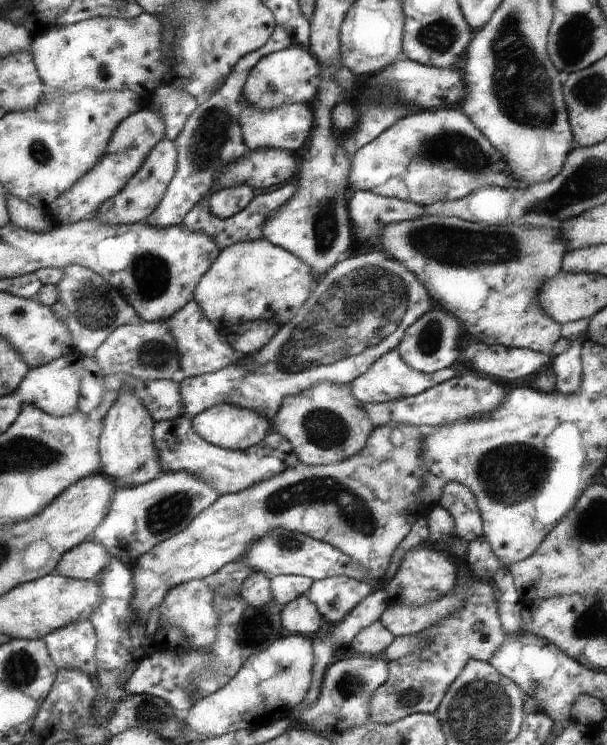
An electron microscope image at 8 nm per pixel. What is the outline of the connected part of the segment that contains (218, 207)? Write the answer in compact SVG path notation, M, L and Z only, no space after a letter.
M246 184L234 188L216 188L208 195L208 208L214 216L227 219L244 210L255 194Z

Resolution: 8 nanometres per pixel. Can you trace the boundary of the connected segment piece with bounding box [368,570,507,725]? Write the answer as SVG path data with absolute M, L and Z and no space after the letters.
M460 570L459 587L462 588L462 608L414 636L426 640L420 650L388 663L387 682L370 698L368 718L376 724L394 724L414 713L432 714L443 702L452 682L460 676L472 660L488 662L506 640L502 620L499 618L498 592L491 580L478 581L470 571Z

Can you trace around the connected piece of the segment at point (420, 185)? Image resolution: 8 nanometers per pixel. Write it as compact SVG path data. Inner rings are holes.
M458 108L406 114L380 137L353 153L350 162L352 190L396 197L422 206L458 200L479 188L521 186L499 150Z

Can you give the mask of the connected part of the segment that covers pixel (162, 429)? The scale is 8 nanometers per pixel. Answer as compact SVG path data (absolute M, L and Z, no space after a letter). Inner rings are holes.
M184 413L168 422L155 422L154 437L159 450L162 472L190 472L194 478L208 482L216 488L219 495L232 494L246 490L250 486L264 482L290 466L299 462L291 442L278 432L272 431L258 445L246 450L225 449L209 443L192 428L192 416Z

